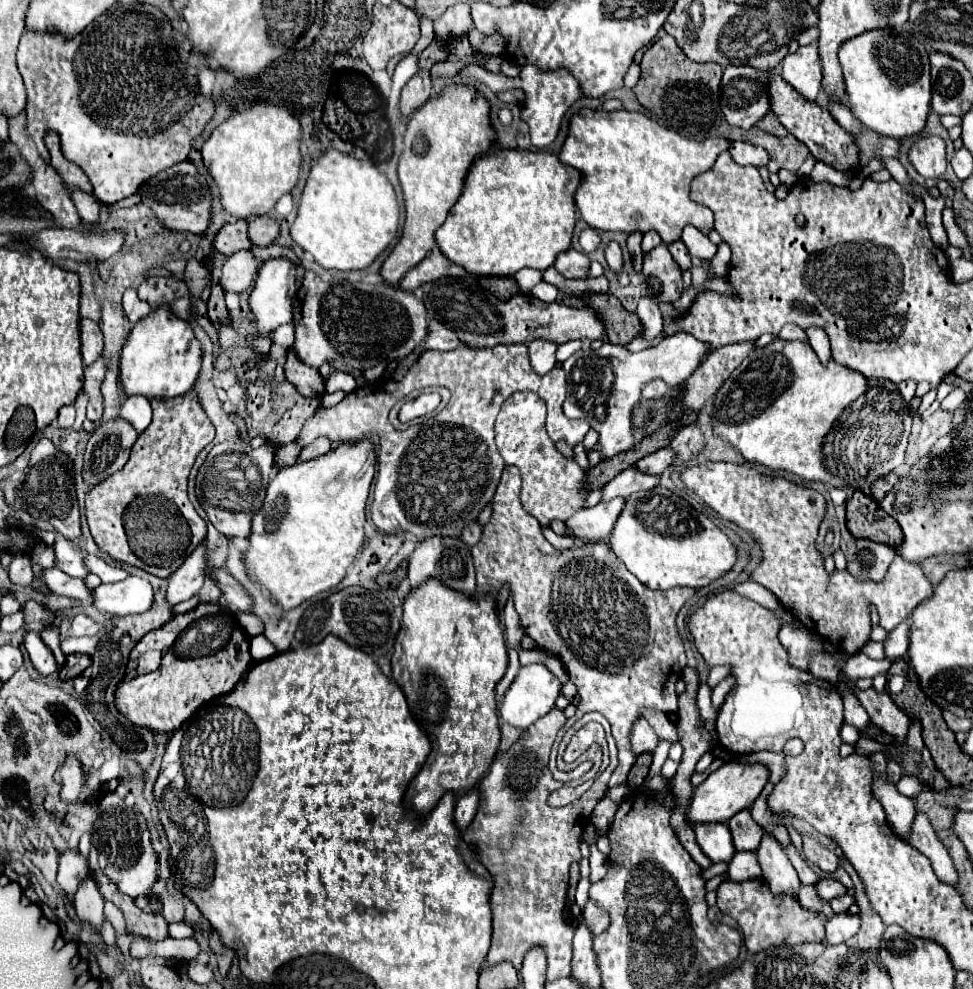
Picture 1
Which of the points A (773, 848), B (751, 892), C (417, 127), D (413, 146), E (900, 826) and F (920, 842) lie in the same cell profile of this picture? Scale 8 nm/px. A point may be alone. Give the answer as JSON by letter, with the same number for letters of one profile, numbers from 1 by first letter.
{"A":1,"B":2,"C":3,"D":3,"E":4,"F":5}

